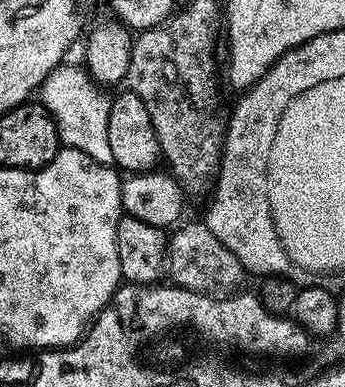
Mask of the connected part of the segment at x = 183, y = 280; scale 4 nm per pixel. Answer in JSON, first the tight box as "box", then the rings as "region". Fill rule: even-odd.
{"box":[166,221,245,296],"region":[[[206,221],[186,222],[174,231],[175,235],[167,238],[166,277],[171,277],[168,279],[182,290],[192,290],[208,296],[227,296],[238,291],[239,281],[245,277],[239,258],[233,256],[233,252],[229,252],[229,248],[225,248],[225,244],[221,244],[213,232],[209,232]]]}

